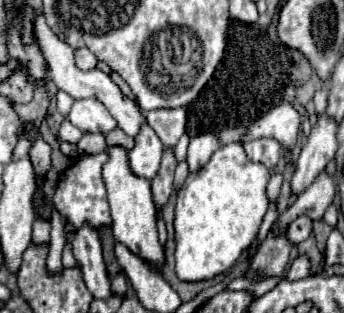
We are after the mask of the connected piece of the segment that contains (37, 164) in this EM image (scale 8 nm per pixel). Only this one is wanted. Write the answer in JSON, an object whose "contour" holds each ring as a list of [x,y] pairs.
{"contour":[[[40,136],[30,146],[30,160],[34,164],[36,174],[44,176],[48,172],[48,168],[50,168],[50,146]]]}

